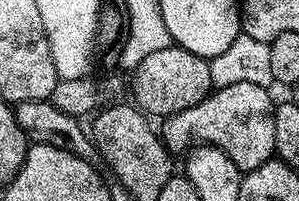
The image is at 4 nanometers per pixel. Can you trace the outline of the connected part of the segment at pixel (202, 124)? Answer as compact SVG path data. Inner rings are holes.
M236 82L212 92L199 106L191 106L174 116L164 117L160 125L161 143L170 153L188 153L195 142L218 148L235 164L241 173L263 166L275 156L275 99L272 91L250 82ZM193 140L199 140L193 142Z

